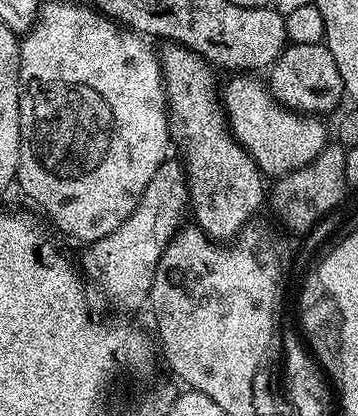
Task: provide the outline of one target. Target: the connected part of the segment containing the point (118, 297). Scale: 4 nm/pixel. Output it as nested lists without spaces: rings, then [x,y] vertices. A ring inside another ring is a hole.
[[[168,158],[161,166],[157,166],[157,174],[149,178],[149,186],[145,186],[145,194],[141,194],[137,210],[133,210],[133,214],[129,214],[129,218],[125,218],[125,222],[113,230],[113,234],[105,234],[105,238],[82,249],[82,275],[103,291],[109,303],[127,312],[135,312],[150,301],[157,262],[165,246],[169,246],[175,233],[185,224],[183,212],[185,216],[189,208],[187,173],[183,171],[182,163],[174,159]]]

